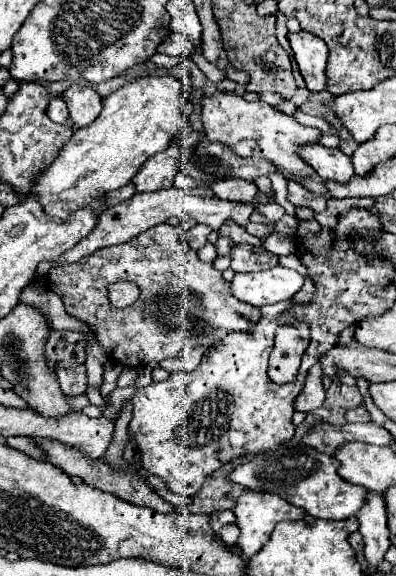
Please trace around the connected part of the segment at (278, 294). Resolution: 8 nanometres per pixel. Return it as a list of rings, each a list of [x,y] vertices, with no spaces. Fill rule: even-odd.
[[[277,264],[275,268],[251,274],[237,274],[233,278],[233,294],[251,306],[275,304],[291,300],[301,288],[305,278],[291,268]]]

